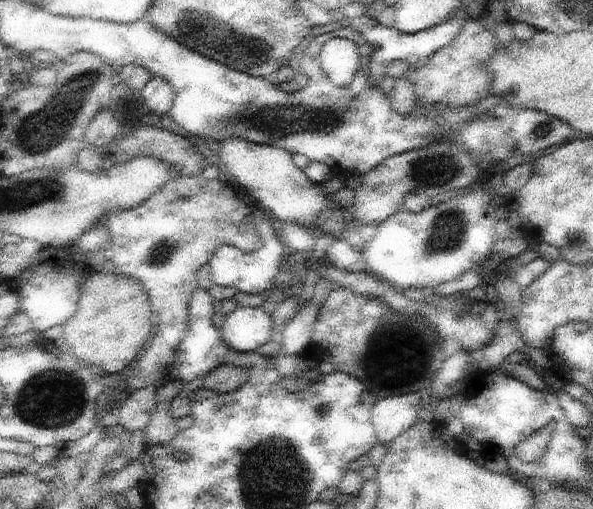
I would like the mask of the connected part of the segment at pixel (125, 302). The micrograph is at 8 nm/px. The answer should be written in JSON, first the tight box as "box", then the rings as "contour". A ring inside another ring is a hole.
{"box":[64,268,156,374],"contour":[[[99,268],[89,274],[81,282],[81,296],[79,305],[73,318],[64,325],[64,342],[77,358],[100,367],[108,374],[126,374],[131,365],[139,358],[140,353],[152,337],[156,327],[154,313],[150,304],[149,294],[141,284],[131,276],[116,274],[107,268]]]}

